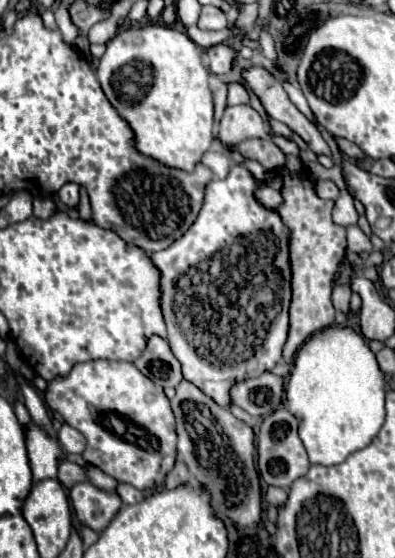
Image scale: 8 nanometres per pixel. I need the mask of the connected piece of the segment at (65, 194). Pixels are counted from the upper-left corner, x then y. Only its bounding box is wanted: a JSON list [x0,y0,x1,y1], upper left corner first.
[59,183,79,209]

